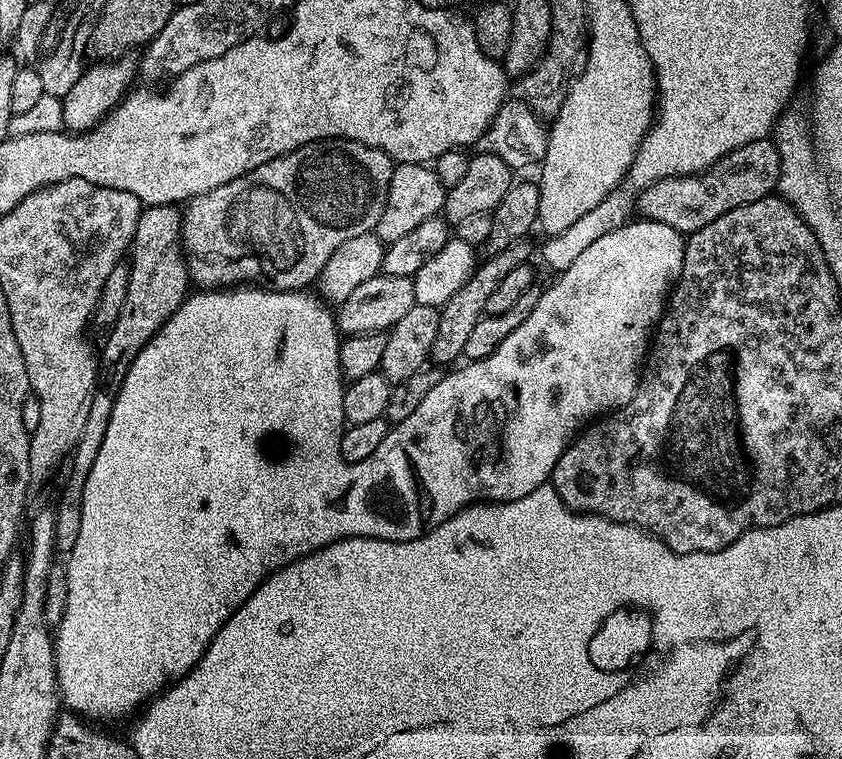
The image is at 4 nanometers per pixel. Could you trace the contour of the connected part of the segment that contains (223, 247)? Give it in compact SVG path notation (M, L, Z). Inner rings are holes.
M319 140L282 154L278 158L258 166L252 172L246 173L242 178L234 178L234 182L230 182L226 186L218 186L206 194L196 196L183 209L180 225L182 251L188 262L189 281L193 285L200 284L196 286L204 290L224 290L229 286L247 285L249 281L259 282L278 292L295 292L315 285L320 279L320 272L326 266L326 262L330 262L330 254L334 254L334 250L338 250L338 246L342 246L342 242L346 242L350 238L358 238L358 234L366 234L375 229L378 218L382 218L382 210L386 210L386 198L390 190L393 167L392 159L374 146L366 146L362 142L353 140Z

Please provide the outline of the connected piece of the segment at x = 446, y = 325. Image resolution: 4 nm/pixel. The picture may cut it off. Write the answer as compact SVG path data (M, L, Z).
M525 238L514 242L506 250L481 259L477 263L474 274L468 279L466 286L462 286L462 290L458 290L458 294L454 294L454 298L450 298L450 302L446 302L440 309L438 338L434 338L431 354L433 361L437 360L440 364L448 364L444 366L452 366L463 357L466 342L470 338L474 326L478 326L481 316L484 315L484 307L490 298L490 293L497 288L498 282L502 282L502 278L506 278L506 274L510 274L510 270L514 270L514 266L522 266L533 259L530 241L531 239Z

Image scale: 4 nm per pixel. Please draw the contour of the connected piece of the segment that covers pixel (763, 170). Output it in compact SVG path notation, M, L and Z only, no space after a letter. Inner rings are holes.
M771 139L755 140L729 156L723 156L717 164L712 165L706 172L695 176L671 176L662 178L650 186L646 186L638 197L638 212L643 219L657 220L681 234L691 234L702 230L702 226L710 226L714 218L734 210L738 206L746 206L746 202L758 202L762 198L773 195L774 189L780 182L780 152Z

